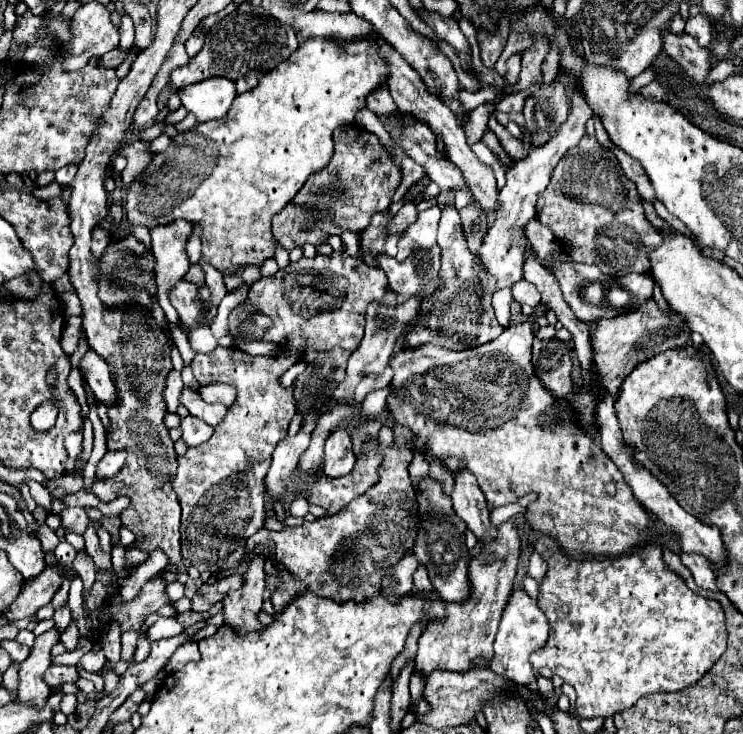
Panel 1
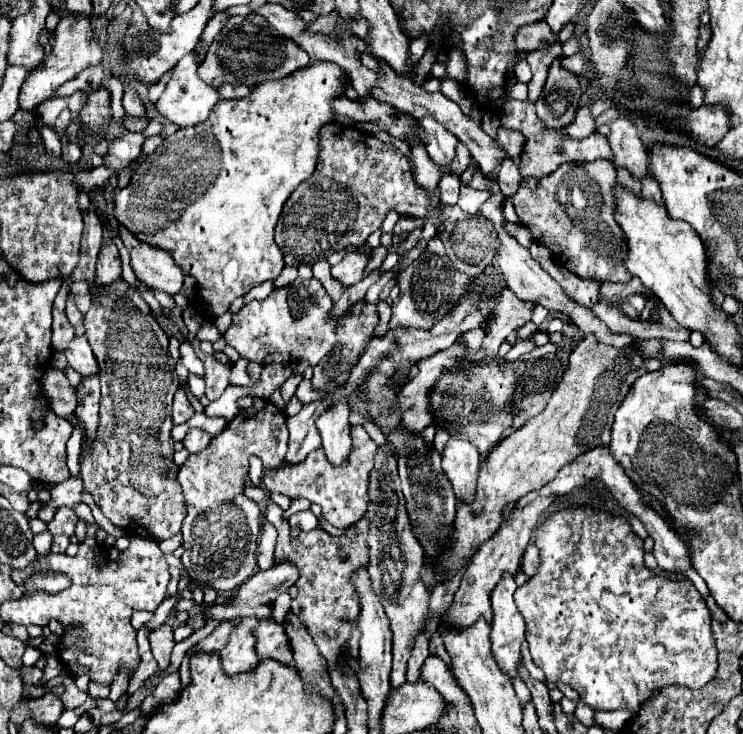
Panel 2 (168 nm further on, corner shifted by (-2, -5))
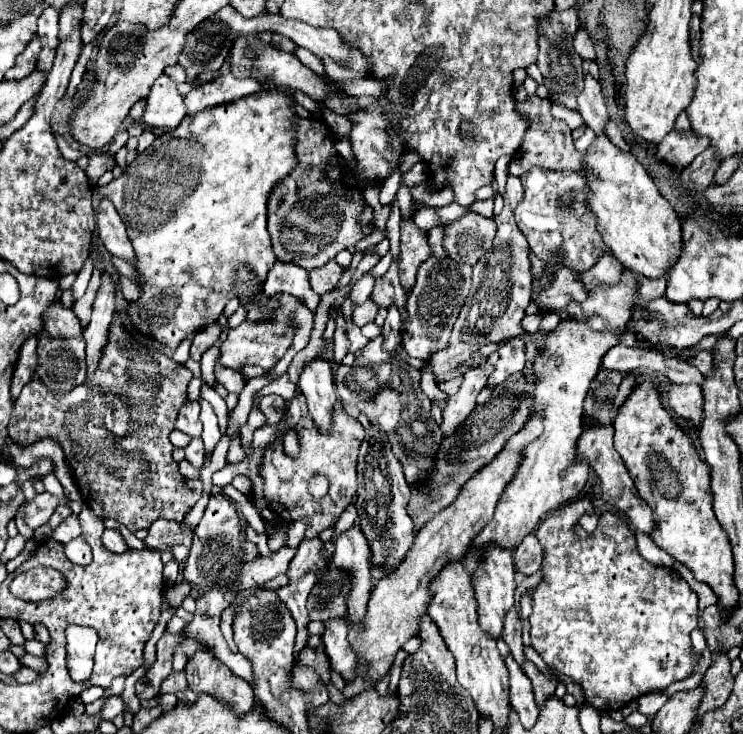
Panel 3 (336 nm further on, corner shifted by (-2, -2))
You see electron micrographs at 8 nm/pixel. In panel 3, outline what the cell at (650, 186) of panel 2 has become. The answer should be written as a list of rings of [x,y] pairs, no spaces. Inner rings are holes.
[[[611,120],[607,122],[607,130],[605,130],[605,134],[607,134],[607,136],[615,142],[615,146],[619,146],[621,150],[627,150],[627,152],[631,150],[631,146],[623,140],[623,134],[621,134],[621,130],[617,128],[617,124],[615,124],[615,122],[611,122]]]

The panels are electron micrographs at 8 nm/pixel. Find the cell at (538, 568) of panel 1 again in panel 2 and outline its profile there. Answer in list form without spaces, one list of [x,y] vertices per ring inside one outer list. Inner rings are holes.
[[[531,543],[527,545],[525,553],[523,553],[523,561],[521,561],[521,571],[529,577],[533,577],[539,571],[539,551],[537,547]]]

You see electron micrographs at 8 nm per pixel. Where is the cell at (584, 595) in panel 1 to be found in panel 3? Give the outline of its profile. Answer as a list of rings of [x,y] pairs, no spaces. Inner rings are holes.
[[[587,498],[577,500],[573,504],[567,504],[559,510],[555,510],[555,512],[551,512],[535,532],[535,536],[539,538],[545,554],[543,554],[543,580],[531,590],[531,596],[533,596],[533,612],[531,612],[531,618],[529,618],[529,622],[531,622],[531,646],[541,654],[545,664],[553,666],[555,670],[567,674],[573,682],[581,684],[581,688],[585,692],[585,700],[587,700],[589,706],[593,706],[601,712],[611,712],[611,710],[619,710],[619,708],[627,706],[637,696],[643,696],[643,694],[649,694],[649,692],[661,692],[669,684],[673,684],[677,680],[683,680],[685,676],[689,676],[693,672],[693,668],[697,664],[697,658],[691,656],[691,632],[697,628],[697,594],[689,588],[689,584],[673,568],[659,568],[659,566],[649,564],[645,558],[641,558],[641,554],[637,552],[637,546],[635,546],[633,530],[627,526],[627,522],[623,522],[615,514],[609,514],[609,512],[601,514],[597,530],[587,540],[581,540],[573,532],[573,526],[577,524],[577,520],[583,514],[591,514],[591,512],[593,512],[591,500],[587,500]]]

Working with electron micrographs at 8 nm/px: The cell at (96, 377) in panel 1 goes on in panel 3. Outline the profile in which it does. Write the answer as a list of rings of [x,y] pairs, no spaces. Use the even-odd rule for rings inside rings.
[[[55,300],[47,314],[45,316],[45,330],[51,334],[51,336],[61,336],[61,338],[75,338],[75,336],[81,336],[81,326],[79,326],[79,320],[77,316],[73,314],[71,308],[63,308],[59,300]]]

